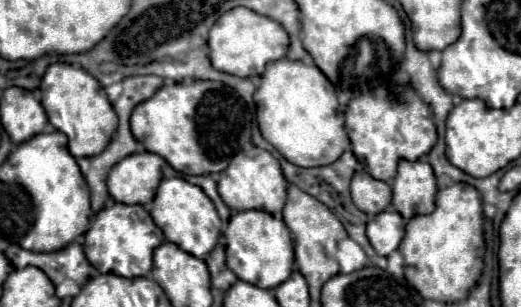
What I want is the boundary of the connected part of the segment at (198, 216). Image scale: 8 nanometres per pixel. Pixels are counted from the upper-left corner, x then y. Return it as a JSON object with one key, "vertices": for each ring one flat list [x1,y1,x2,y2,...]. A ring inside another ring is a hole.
{"vertices":[[166,178,158,186,156,198,152,202,150,214,154,222,162,228,166,240,178,244,182,250,190,252,192,256,204,258,208,252,214,250,218,236,220,236,220,218,212,204,212,200,202,192,202,188,182,180,182,178]]}

